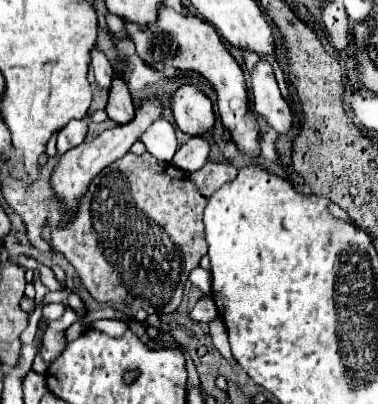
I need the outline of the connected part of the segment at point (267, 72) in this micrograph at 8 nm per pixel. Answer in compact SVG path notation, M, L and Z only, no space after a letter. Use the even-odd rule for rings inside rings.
M264 59L258 61L250 73L250 93L254 109L278 133L288 133L292 127L292 113L286 99L280 95L272 65Z

